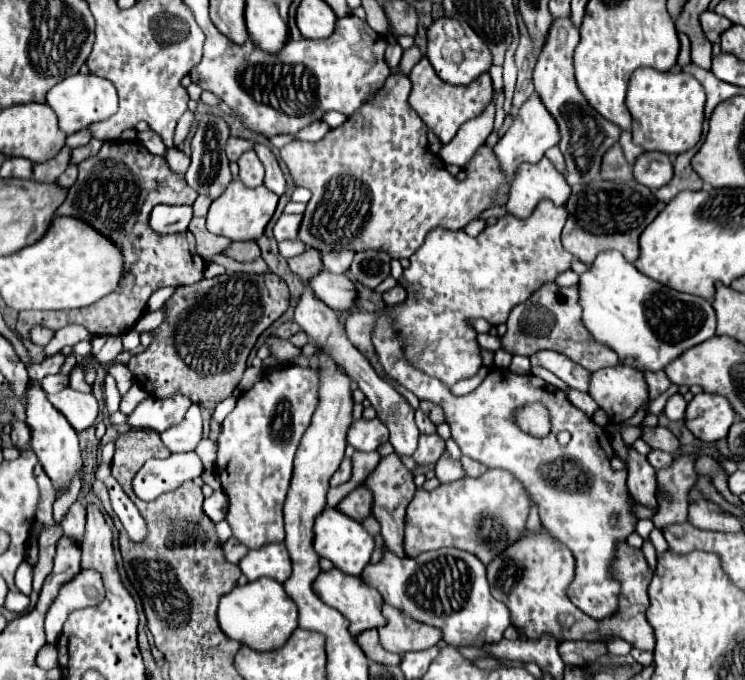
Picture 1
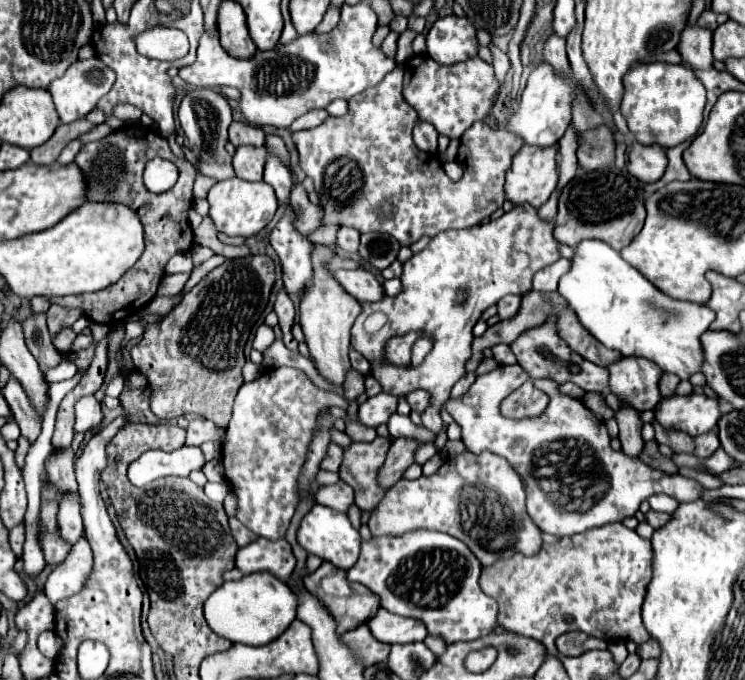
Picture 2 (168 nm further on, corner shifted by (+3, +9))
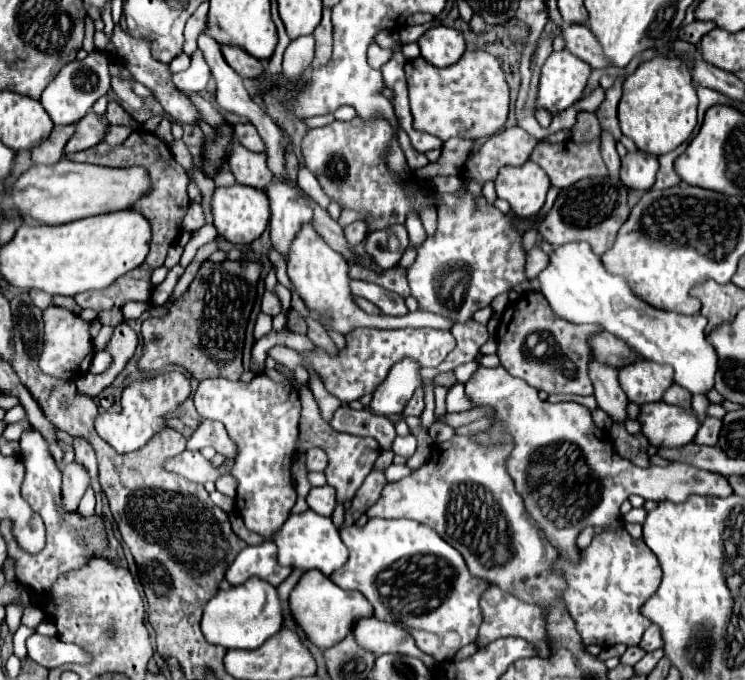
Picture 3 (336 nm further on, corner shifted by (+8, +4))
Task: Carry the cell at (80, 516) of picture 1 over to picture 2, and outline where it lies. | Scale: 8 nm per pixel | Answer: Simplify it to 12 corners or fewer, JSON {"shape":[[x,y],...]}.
{"shape":[[53,449],[45,471],[59,493],[77,491],[75,453]]}

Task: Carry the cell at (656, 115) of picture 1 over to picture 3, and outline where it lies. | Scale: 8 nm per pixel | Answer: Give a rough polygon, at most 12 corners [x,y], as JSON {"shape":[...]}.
{"shape":[[680,58],[624,80],[618,118],[660,156],[696,128],[698,96]]}

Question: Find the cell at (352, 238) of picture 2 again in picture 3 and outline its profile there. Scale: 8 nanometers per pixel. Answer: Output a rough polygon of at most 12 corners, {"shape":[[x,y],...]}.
{"shape":[[360,220],[344,228],[352,248],[366,238],[366,224]]}

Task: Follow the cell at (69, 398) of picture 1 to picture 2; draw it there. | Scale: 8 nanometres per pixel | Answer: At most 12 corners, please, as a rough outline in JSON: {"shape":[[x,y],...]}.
{"shape":[[93,395],[79,399],[75,433],[101,427],[103,407]]}

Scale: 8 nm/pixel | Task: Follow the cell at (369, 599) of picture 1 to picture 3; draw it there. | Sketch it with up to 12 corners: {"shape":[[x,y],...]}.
{"shape":[[320,570],[290,594],[300,628],[320,650],[374,614],[360,592]]}

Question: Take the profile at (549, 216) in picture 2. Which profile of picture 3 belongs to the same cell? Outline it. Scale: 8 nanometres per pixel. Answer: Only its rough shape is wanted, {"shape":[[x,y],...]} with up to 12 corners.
{"shape":[[538,246],[528,252],[526,276],[536,278],[548,266],[548,254]]}

